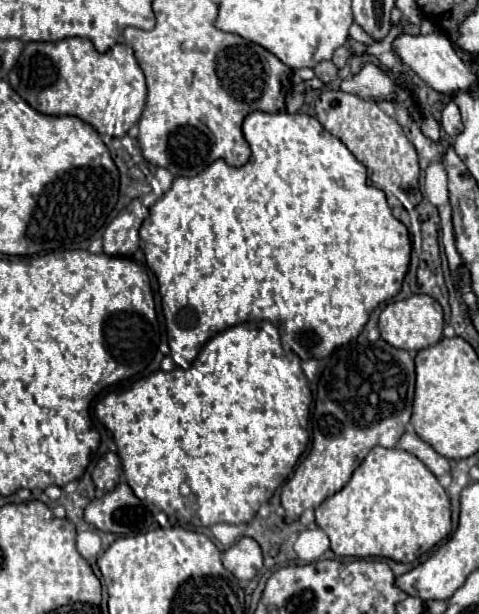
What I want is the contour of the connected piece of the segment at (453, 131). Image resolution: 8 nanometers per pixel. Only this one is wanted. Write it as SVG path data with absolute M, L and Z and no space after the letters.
M451 101L445 109L443 109L443 117L441 117L441 125L445 129L447 135L457 137L463 131L463 123L461 123L461 115L459 115L459 107Z

